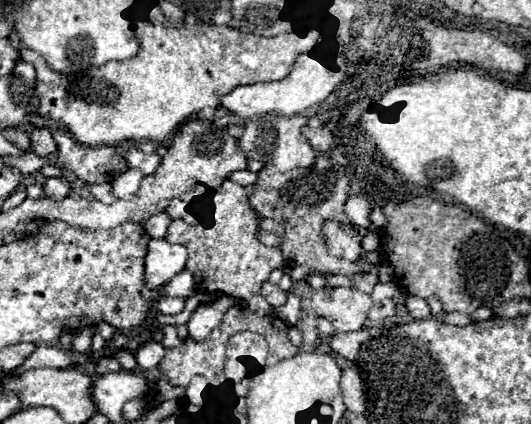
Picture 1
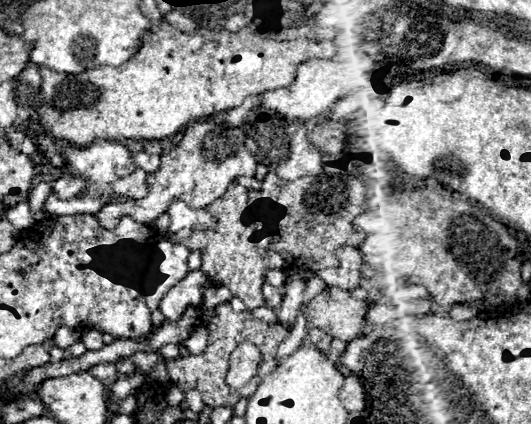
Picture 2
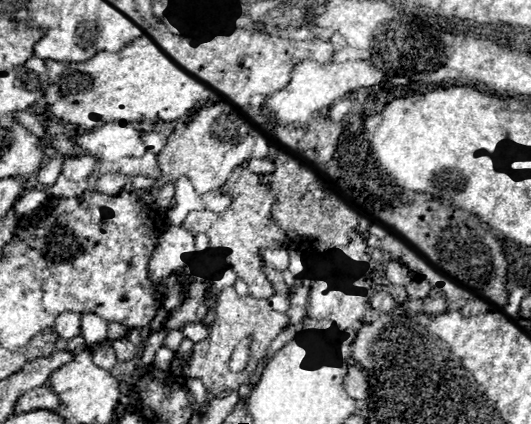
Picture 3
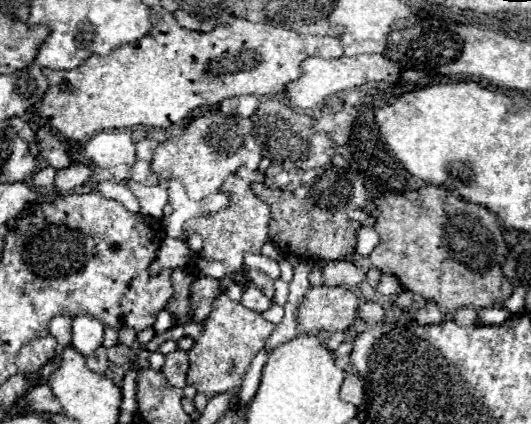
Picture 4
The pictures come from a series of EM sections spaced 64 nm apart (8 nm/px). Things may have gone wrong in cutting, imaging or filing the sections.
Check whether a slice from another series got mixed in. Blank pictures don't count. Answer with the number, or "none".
none

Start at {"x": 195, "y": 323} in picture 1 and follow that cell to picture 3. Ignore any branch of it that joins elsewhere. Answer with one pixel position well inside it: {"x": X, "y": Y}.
{"x": 197, "y": 332}

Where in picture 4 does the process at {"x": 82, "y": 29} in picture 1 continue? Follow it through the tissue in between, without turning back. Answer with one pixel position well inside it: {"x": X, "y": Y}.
{"x": 86, "y": 17}

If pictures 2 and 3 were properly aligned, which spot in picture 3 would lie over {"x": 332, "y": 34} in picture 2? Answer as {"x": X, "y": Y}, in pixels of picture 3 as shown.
{"x": 325, "y": 34}

